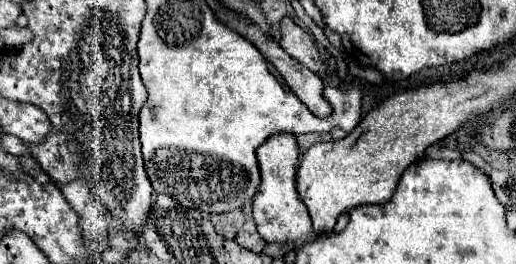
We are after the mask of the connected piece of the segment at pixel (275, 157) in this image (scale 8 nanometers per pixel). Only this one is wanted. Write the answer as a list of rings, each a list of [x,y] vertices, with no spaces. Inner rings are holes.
[[[273,135],[257,149],[259,169],[261,169],[261,185],[253,199],[253,219],[257,223],[259,235],[267,241],[293,243],[301,247],[315,239],[315,231],[311,227],[311,217],[307,213],[305,203],[297,193],[297,165],[299,165],[299,149],[293,135]]]

